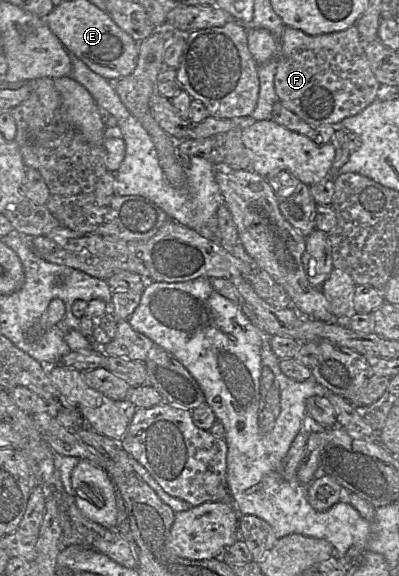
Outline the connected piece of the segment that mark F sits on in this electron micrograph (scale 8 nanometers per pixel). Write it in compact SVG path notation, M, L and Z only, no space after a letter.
M357 25L343 31L319 35L308 35L299 29L286 26L279 44L274 90L277 100L285 108L314 129L321 125L336 126L343 119L359 113L382 95L382 85L371 70Z

